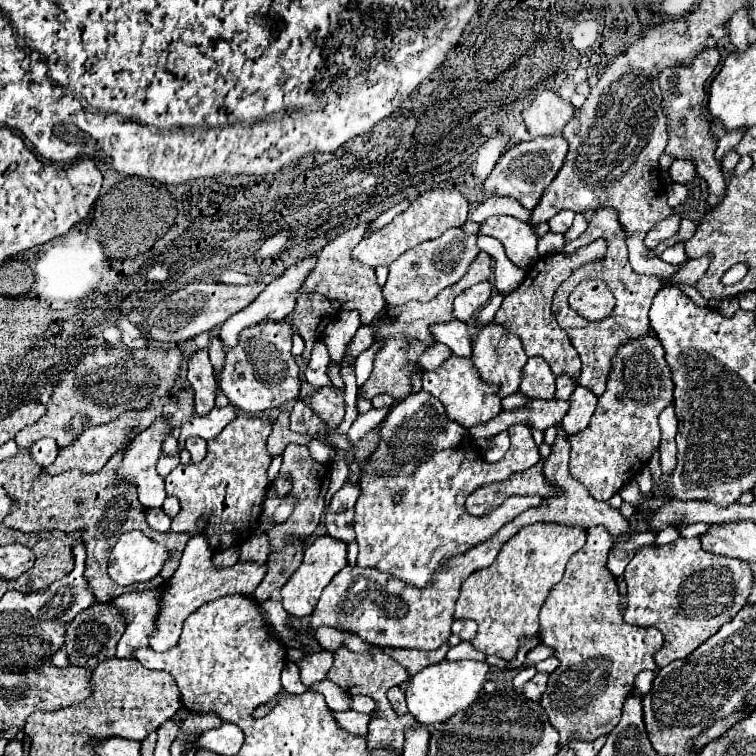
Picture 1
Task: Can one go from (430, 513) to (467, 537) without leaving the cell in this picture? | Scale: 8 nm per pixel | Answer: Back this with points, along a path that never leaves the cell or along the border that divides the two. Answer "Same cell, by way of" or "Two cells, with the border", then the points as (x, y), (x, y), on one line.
Same cell, by way of (446, 526)

